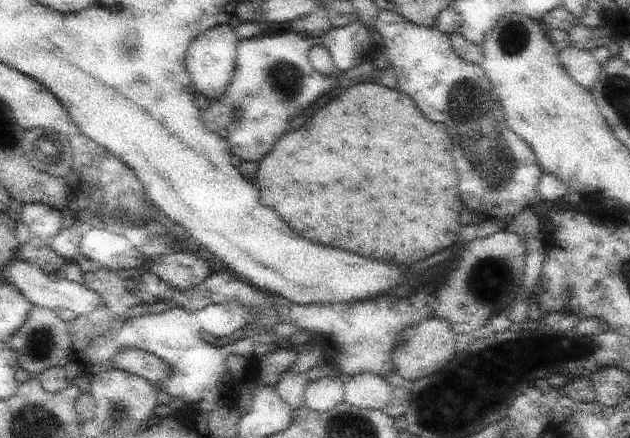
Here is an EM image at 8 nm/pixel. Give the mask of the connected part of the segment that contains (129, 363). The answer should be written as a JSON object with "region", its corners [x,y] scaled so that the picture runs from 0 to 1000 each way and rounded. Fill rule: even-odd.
{"region":[[[197,795],[183,815],[183,838],[227,861],[248,879],[270,856],[270,836],[237,801],[222,795]]]}

